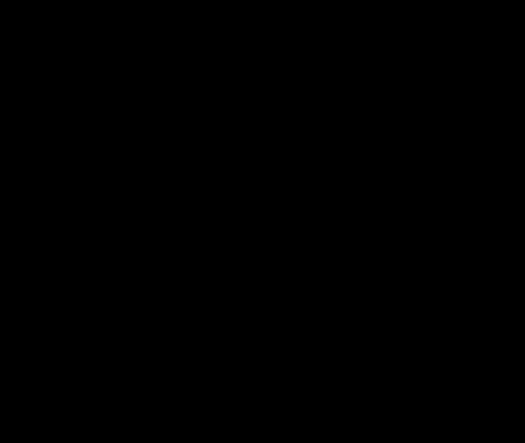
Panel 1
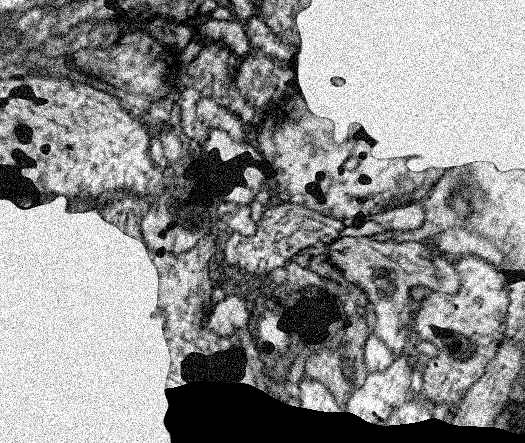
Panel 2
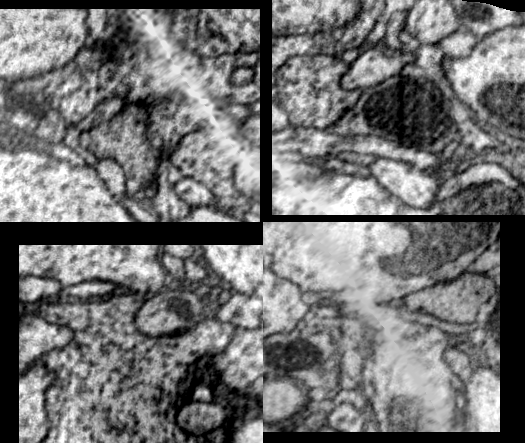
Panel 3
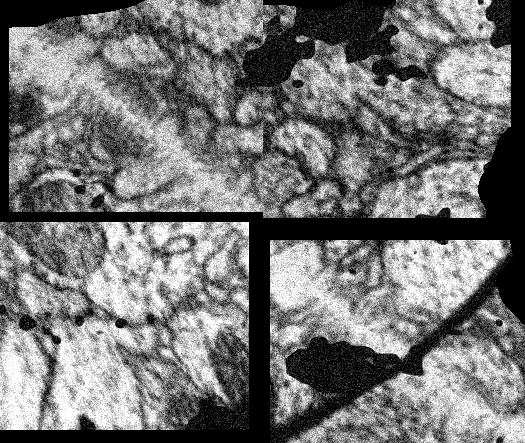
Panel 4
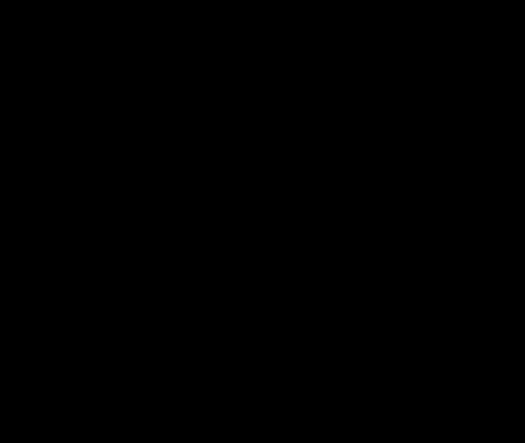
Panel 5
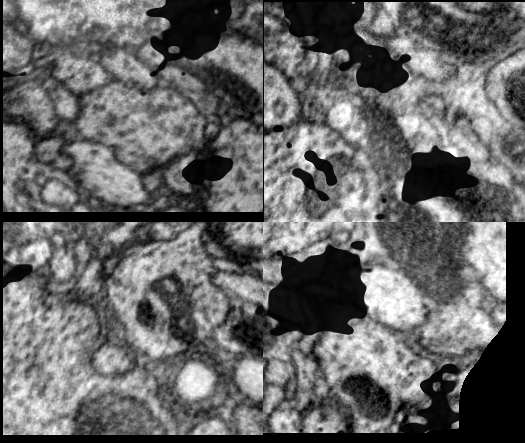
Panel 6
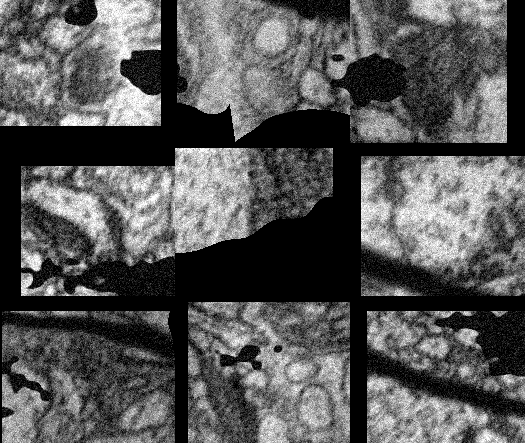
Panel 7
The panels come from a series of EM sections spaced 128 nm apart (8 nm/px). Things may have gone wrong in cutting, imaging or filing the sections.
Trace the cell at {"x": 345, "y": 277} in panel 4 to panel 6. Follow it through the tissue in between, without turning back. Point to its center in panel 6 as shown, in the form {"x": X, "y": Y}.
{"x": 55, "y": 192}

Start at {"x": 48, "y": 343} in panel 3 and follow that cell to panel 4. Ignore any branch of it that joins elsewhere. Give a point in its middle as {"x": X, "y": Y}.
{"x": 479, "y": 353}

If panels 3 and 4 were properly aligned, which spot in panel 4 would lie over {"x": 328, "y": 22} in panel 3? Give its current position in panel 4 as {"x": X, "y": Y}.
{"x": 193, "y": 0}

